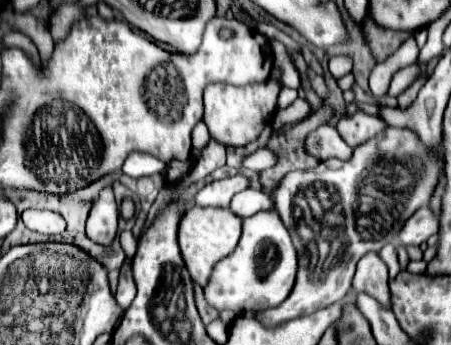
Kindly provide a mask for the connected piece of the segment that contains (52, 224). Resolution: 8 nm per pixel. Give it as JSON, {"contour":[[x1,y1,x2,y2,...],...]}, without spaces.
{"contour":[[27,209,21,214,27,228,47,235,61,234,66,230,65,219,56,212]]}

